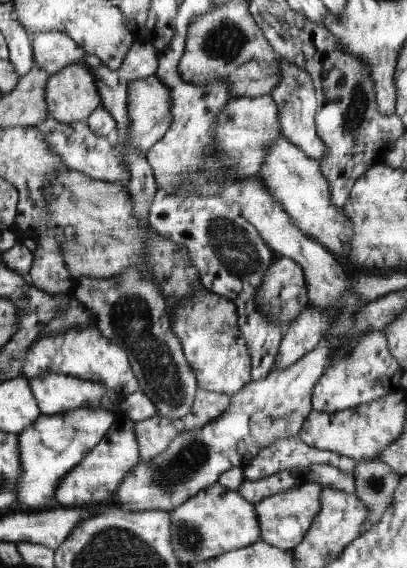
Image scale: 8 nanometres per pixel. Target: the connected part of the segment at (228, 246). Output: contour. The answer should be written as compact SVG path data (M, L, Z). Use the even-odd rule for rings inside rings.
M156 195L149 206L148 225L157 234L183 246L189 255L191 264L198 272L198 282L205 289L225 297L235 305L237 326L245 339L245 346L250 356L250 380L265 378L274 368L282 334L275 323L272 323L261 311L256 309L256 290L261 284L261 277L271 264L273 256L268 246L260 238L255 227L249 224L240 214L231 209L218 196L203 197L191 195L191 198L181 198L179 195Z

